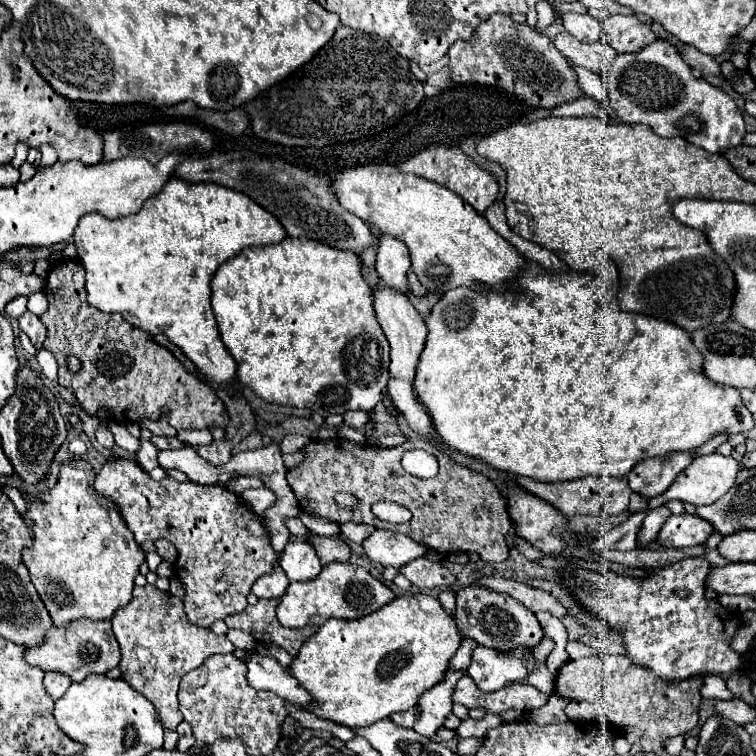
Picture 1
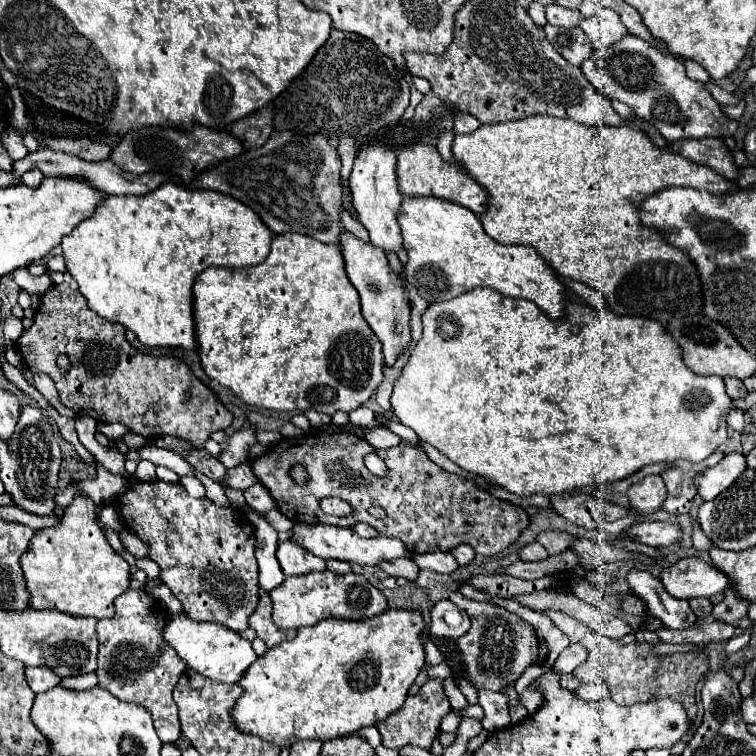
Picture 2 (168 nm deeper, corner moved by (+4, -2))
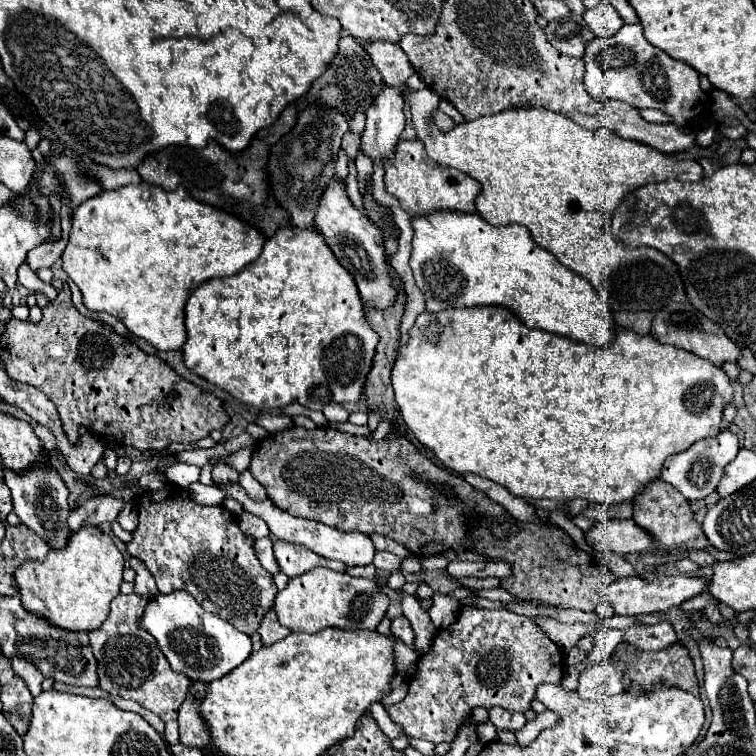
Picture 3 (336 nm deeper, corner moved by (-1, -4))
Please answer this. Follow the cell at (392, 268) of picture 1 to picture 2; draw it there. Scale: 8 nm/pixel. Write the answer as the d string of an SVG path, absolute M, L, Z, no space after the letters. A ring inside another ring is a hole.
M374 140L370 146L364 146L352 168L350 176L350 190L352 190L352 202L354 208L358 210L358 220L364 224L364 228L370 232L370 242L384 250L386 254L394 252L398 254L402 250L402 234L396 222L396 212L400 210L402 194L398 192L396 186L396 156L390 148L378 144Z

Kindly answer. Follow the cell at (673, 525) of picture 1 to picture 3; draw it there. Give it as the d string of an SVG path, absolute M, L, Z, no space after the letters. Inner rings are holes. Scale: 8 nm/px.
M609 520L597 522L591 530L587 530L585 540L601 550L609 550L611 554L635 554L649 550L653 546L653 538L633 524L633 520Z

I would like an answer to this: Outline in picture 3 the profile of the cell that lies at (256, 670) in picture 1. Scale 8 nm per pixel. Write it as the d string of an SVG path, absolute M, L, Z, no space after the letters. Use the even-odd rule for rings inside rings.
M181 590L151 596L145 606L145 614L141 616L139 628L149 632L157 640L171 670L185 674L191 680L219 680L251 654L249 636L241 634L227 620L205 612L201 604L197 604L187 592Z

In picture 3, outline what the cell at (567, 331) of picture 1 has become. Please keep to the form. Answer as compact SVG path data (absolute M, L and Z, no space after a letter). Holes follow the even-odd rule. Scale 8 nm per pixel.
M475 306L475 308L449 308L437 314L423 312L417 316L413 328L409 330L409 340L401 346L399 356L391 370L391 384L395 390L395 402L399 406L399 414L405 420L407 428L415 434L415 438L433 450L437 460L457 472L457 474L477 474L485 476L497 484L503 484L513 496L519 498L551 498L551 500L573 500L585 498L589 502L597 502L603 506L621 504L633 500L645 484L651 484L659 478L663 462L693 442L705 436L717 436L721 428L723 408L731 400L733 388L721 366L709 364L691 352L659 344L653 336L637 336L633 330L621 330L615 342L607 348L585 346L563 338L559 334L551 334L537 328L527 328L517 320L513 312L507 308L493 306Z

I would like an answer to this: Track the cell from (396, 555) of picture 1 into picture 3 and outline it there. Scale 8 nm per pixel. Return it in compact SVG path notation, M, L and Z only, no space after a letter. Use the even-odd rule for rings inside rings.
M239 484L219 486L219 488L225 492L225 496L239 500L247 512L261 516L267 522L271 534L275 534L277 538L281 538L285 542L301 544L301 546L313 550L315 554L319 554L323 558L341 560L347 566L367 566L367 564L373 562L375 548L373 548L371 538L367 534L361 534L361 532L341 532L339 528L329 528L329 526L325 526L325 524L321 524L317 520L305 520L305 518L299 518L299 516L291 516L291 514L283 512L281 508L277 508L269 498L267 500L261 500L261 502L253 502L253 500L249 500L249 496L245 494L245 490Z

